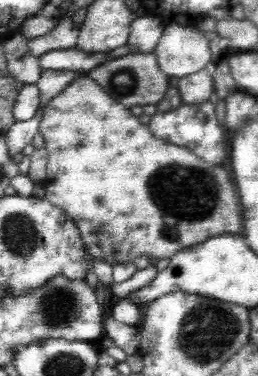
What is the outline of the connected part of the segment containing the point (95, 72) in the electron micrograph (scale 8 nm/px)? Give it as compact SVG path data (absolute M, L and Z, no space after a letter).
M154 53L126 55L93 68L86 75L91 80L95 80L109 96L113 97L113 100L127 107L145 106L145 104L157 105L169 88L168 82L171 78L161 71L157 63L157 55Z

